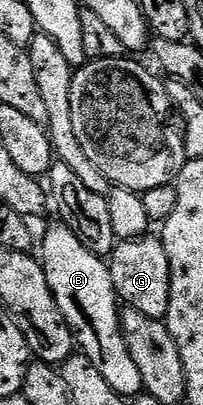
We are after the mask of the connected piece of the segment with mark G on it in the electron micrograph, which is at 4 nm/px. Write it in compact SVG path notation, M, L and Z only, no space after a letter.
M147 234L136 240L115 243L108 263L119 301L126 308L134 308L148 318L165 321L170 301L170 263L161 239L157 235Z

